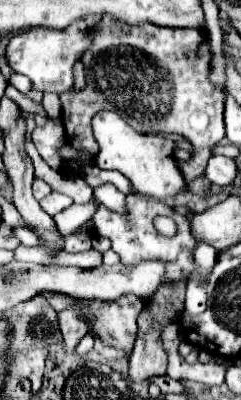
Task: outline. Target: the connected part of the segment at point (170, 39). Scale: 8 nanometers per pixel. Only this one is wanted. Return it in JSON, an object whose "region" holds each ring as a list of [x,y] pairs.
{"region":[[[104,16],[96,28],[92,28],[94,44],[82,56],[86,70],[86,90],[82,92],[66,92],[60,96],[62,100],[62,122],[66,128],[66,138],[74,148],[88,150],[92,154],[98,152],[98,144],[92,136],[92,118],[102,110],[112,110],[120,114],[136,132],[178,132],[192,146],[194,154],[189,162],[177,161],[178,168],[190,184],[194,178],[204,174],[206,162],[212,156],[210,148],[224,138],[224,92],[208,82],[210,72],[210,46],[206,32],[192,28],[162,28],[156,24],[140,22],[140,24],[124,24],[120,20],[112,20],[112,16]]]}

